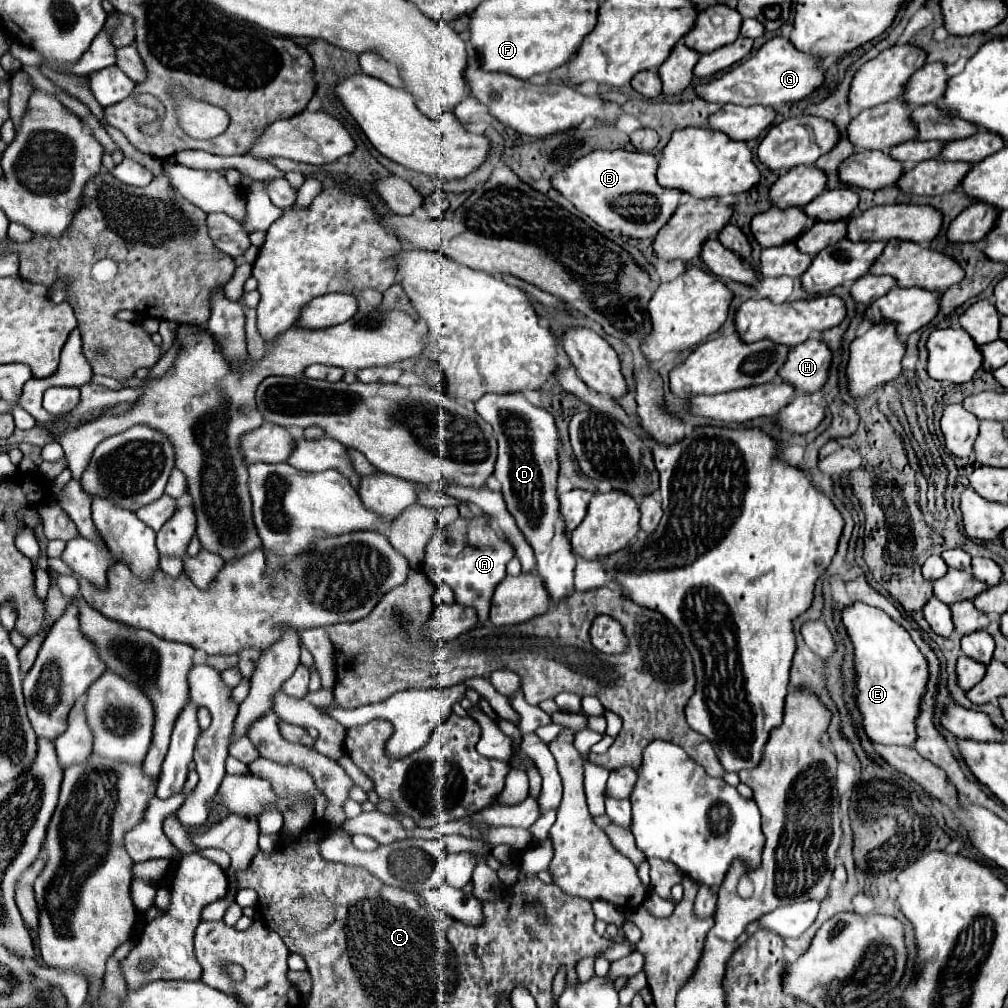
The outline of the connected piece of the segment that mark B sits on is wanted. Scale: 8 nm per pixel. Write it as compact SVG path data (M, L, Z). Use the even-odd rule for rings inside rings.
M592 151L550 177L550 185L562 193L580 213L608 231L618 231L632 239L654 237L678 207L682 191L658 187L654 171L658 159L640 151Z

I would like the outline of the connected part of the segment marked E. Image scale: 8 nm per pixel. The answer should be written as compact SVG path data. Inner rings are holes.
M852 603L842 609L842 625L854 645L854 693L852 699L856 709L862 715L862 729L864 733L882 745L912 745L916 739L916 715L918 703L924 693L928 681L928 663L926 657L918 651L914 641L910 639L908 631L892 621L882 609L876 609L866 603Z

